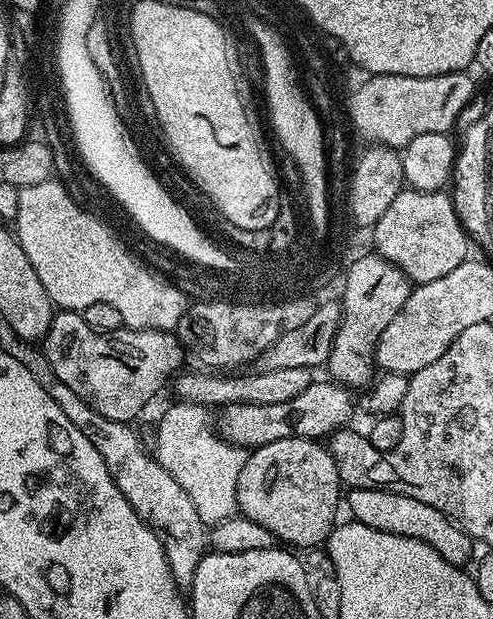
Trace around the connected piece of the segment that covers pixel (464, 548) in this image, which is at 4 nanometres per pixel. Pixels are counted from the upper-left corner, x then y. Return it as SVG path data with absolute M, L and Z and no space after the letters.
M354 487L348 492L349 511L356 522L367 525L371 529L379 529L383 533L395 533L399 537L411 537L415 541L423 541L443 557L451 565L464 568L469 558L472 560L474 540L469 538L462 527L448 519L439 509L431 509L431 505L423 505L423 501L415 501L415 497L403 497L403 493L384 491L381 487Z

